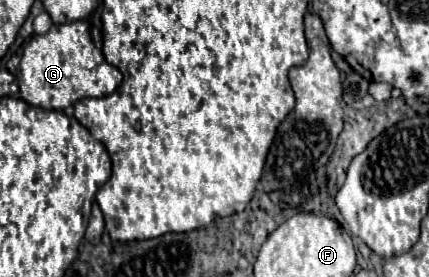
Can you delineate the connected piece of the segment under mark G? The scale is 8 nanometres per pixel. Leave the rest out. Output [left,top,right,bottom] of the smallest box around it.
[17,22,123,110]

